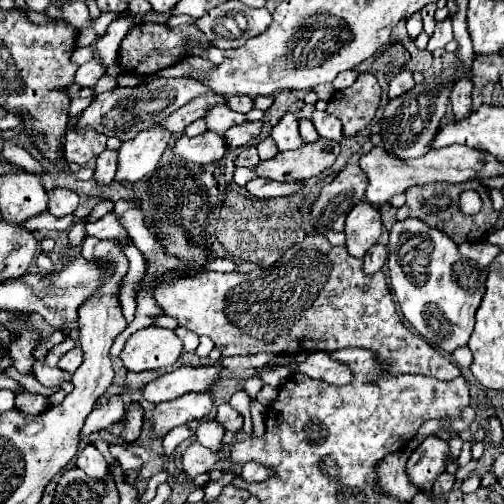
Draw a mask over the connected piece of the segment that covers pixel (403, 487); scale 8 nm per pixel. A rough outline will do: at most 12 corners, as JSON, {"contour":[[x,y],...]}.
{"contour":[[410,452],[378,464],[382,490],[406,502],[420,492],[406,474]]}

